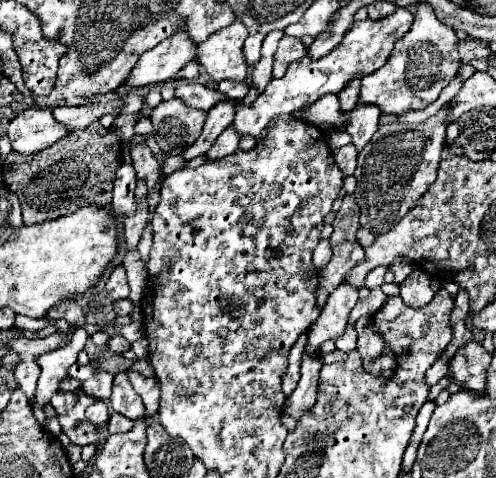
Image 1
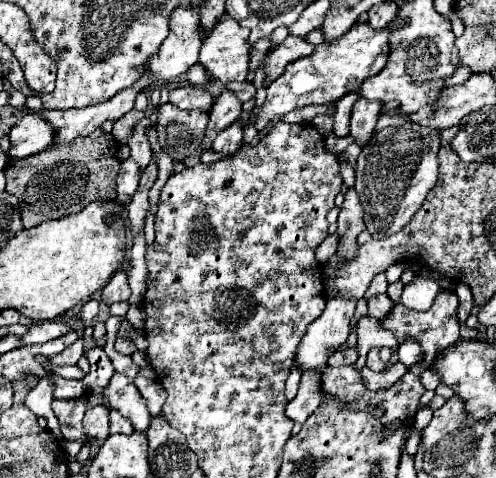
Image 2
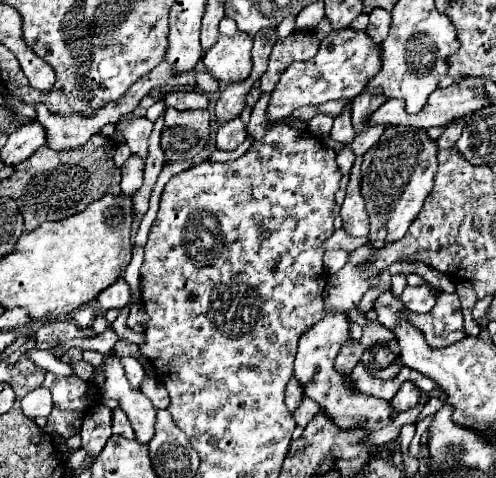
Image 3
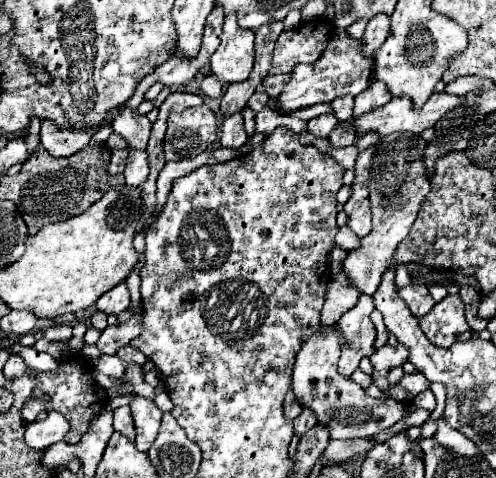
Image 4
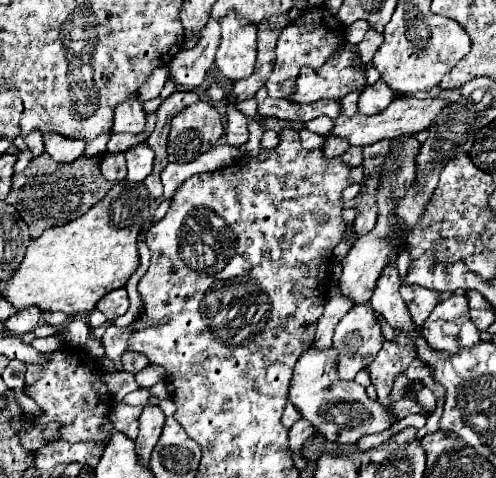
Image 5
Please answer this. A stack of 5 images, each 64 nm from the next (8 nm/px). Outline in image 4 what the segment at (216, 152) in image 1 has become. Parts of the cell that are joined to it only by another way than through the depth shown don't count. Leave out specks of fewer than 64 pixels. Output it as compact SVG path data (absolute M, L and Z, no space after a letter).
M232 114L232 116L224 118L224 122L220 126L220 146L238 150L246 140L248 140L248 136L244 130L242 114Z

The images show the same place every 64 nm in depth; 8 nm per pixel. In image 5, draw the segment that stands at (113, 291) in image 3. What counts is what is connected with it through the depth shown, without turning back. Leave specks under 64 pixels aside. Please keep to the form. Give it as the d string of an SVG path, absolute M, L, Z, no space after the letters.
M126 288L108 292L108 294L98 302L96 308L108 318L108 322L114 322L118 316L126 314L126 310L128 310L128 294L126 294Z

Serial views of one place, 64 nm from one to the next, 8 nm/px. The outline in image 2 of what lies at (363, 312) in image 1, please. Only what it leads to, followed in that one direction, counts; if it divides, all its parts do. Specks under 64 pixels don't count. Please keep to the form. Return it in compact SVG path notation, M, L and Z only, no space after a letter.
M380 294L368 302L370 317L378 318L378 320L382 320L382 316L386 316L390 312L390 308L394 308L394 302L390 300L388 294Z

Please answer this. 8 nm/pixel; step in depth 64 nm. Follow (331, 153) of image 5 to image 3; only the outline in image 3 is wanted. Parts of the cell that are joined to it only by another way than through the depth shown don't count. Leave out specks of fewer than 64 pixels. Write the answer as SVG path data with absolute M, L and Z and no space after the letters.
M350 106L344 110L342 116L338 116L334 120L334 126L332 126L332 132L330 132L330 138L334 142L340 142L340 144L352 144L356 132L352 128L352 120L350 120Z

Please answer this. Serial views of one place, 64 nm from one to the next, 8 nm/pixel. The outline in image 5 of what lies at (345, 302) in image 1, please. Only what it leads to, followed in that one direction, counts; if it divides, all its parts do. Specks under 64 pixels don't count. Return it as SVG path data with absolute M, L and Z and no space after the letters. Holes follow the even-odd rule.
M310 348L300 356L294 368L294 376L290 382L288 400L298 408L304 420L308 420L318 434L322 434L328 442L336 444L354 444L364 434L376 434L390 428L396 420L406 418L408 414L422 414L430 416L432 412L426 410L422 404L416 402L416 398L404 398L400 402L394 402L394 406L384 408L378 400L370 400L366 396L366 388L346 380L338 378L336 372L336 350L316 350ZM338 416L342 416L342 424L338 424Z

